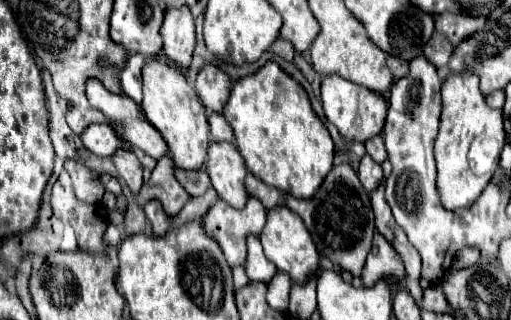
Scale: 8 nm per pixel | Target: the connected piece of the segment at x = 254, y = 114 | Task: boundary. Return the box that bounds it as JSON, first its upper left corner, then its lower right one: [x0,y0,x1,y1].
[222,62,334,198]

